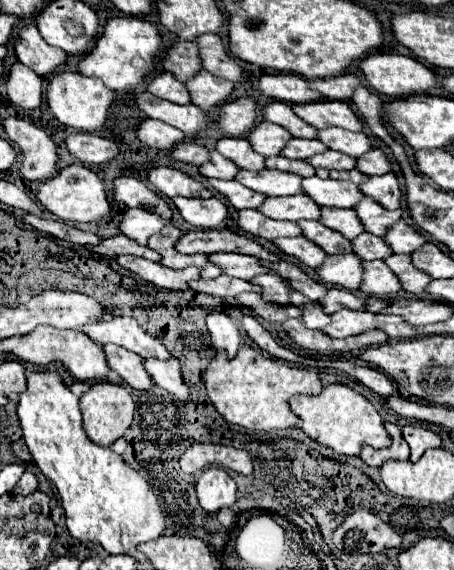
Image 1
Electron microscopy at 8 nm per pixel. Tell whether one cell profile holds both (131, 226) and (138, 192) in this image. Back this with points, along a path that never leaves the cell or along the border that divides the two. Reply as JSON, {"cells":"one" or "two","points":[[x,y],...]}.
{"cells":"two","points":[[124,208],[130,209],[144,207],[147,209],[152,209],[154,212],[157,212],[158,214],[165,216],[166,218],[172,219]]}

